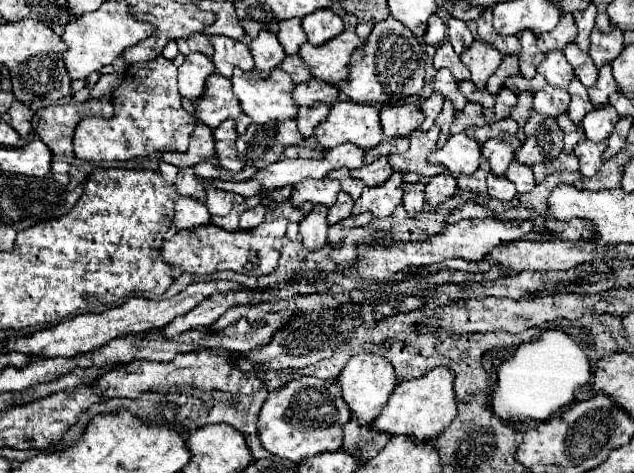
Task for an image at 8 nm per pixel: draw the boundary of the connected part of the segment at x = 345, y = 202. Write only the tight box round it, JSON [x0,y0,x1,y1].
[328,192,354,224]

